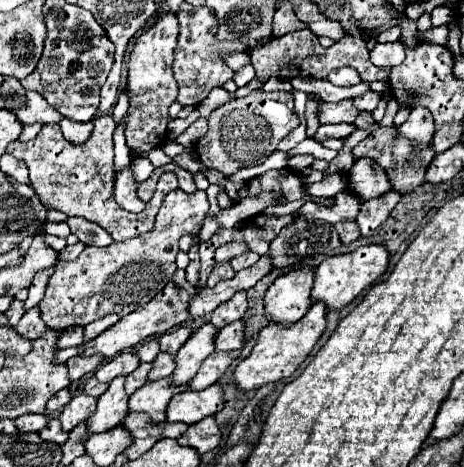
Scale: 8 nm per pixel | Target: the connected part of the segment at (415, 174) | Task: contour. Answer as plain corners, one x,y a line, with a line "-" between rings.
380,127
376,129
376,133
368,135
366,139
362,139
354,149
352,149
352,155
354,159
358,157
372,157
376,159
388,173
390,181
392,181
392,187
398,191
398,193
410,193
414,191
418,185
424,183
424,173
426,173
426,165
430,165
432,157
436,155
432,151
430,145
412,145
408,143
406,139
398,139
394,127

